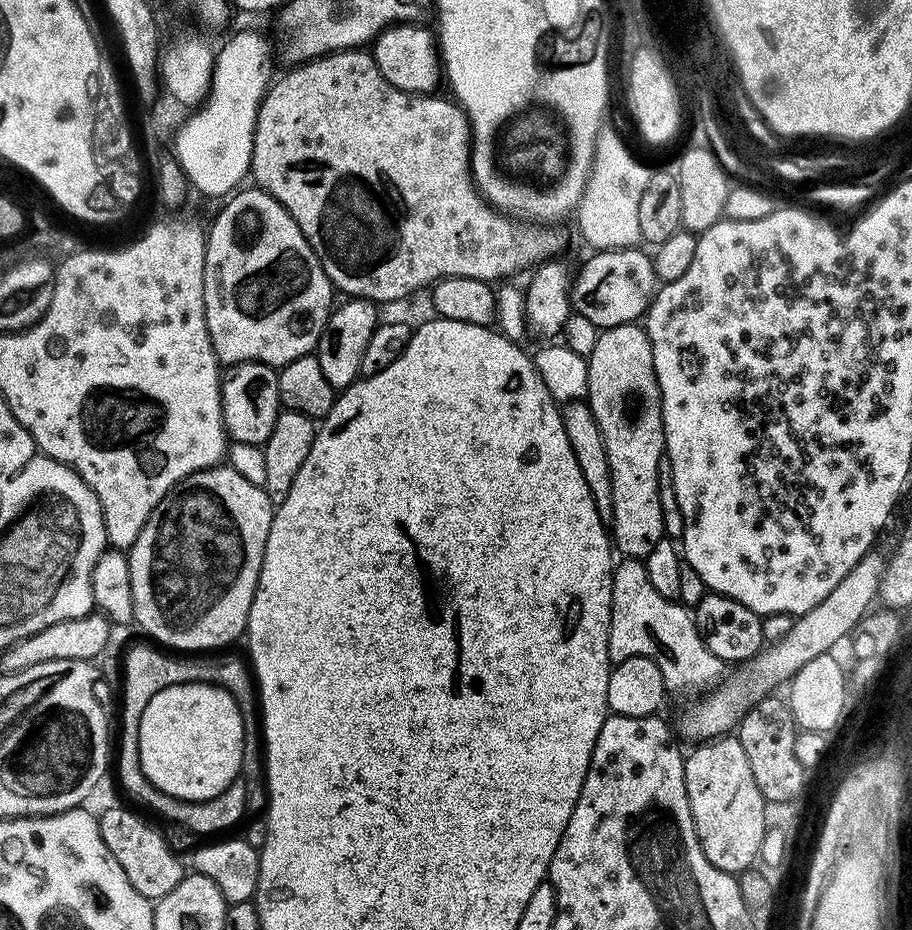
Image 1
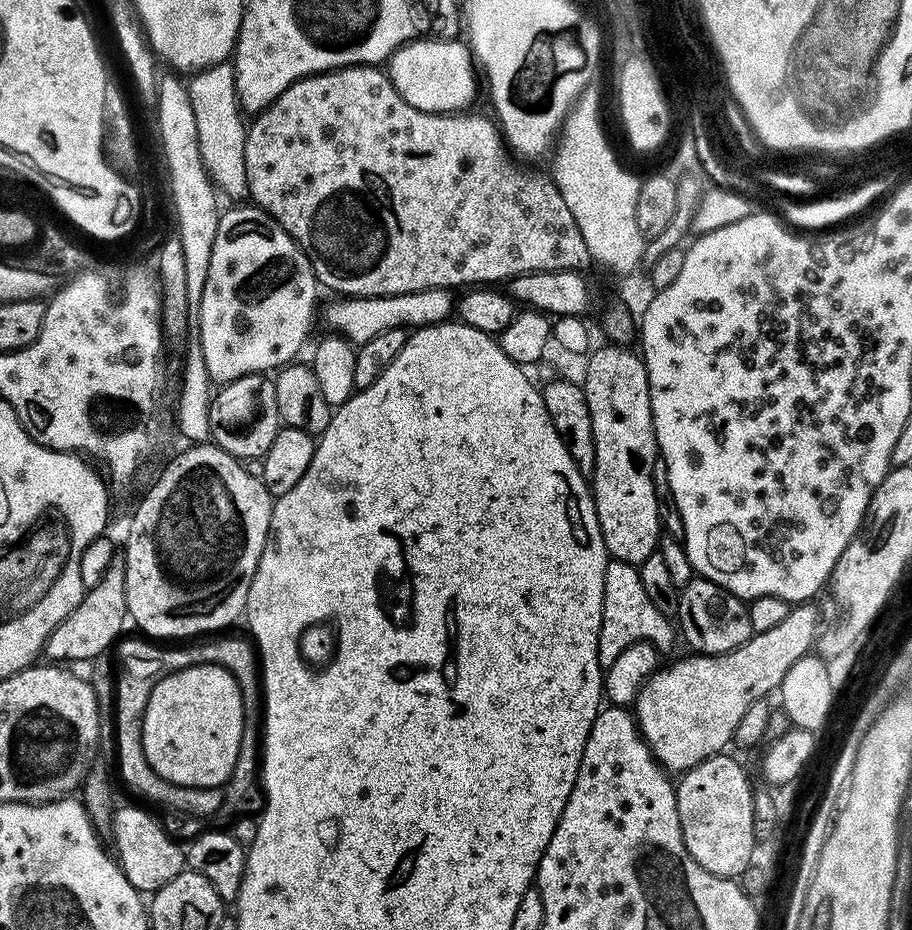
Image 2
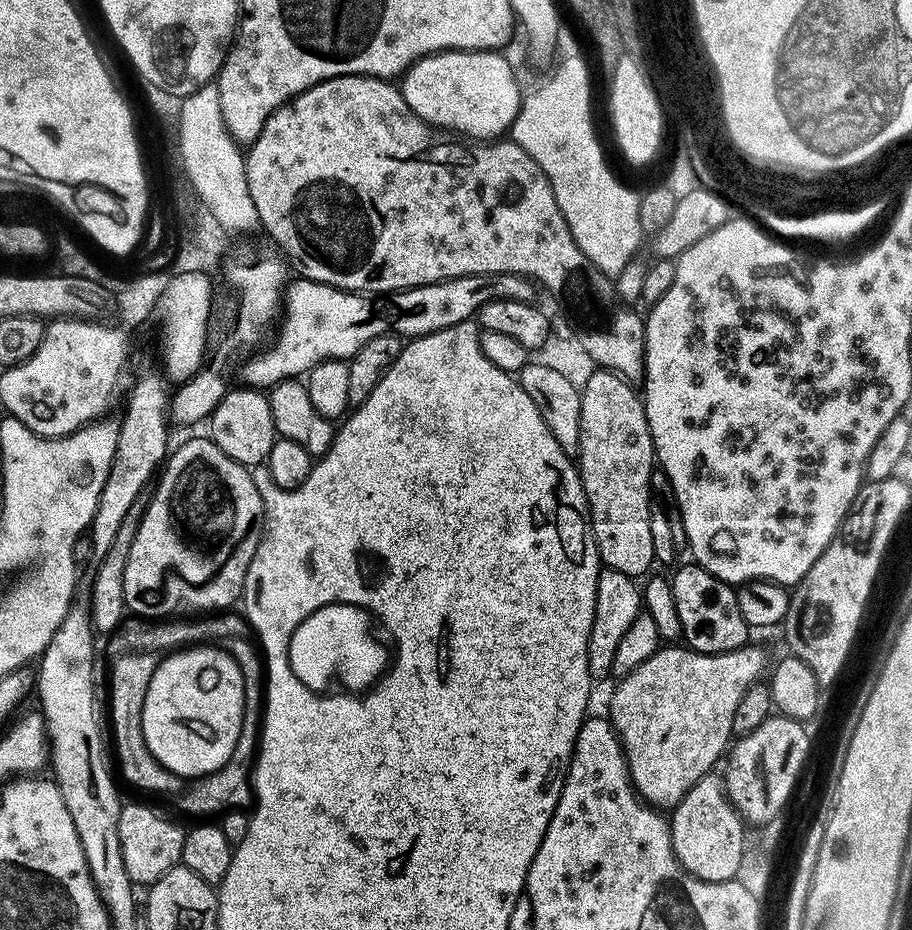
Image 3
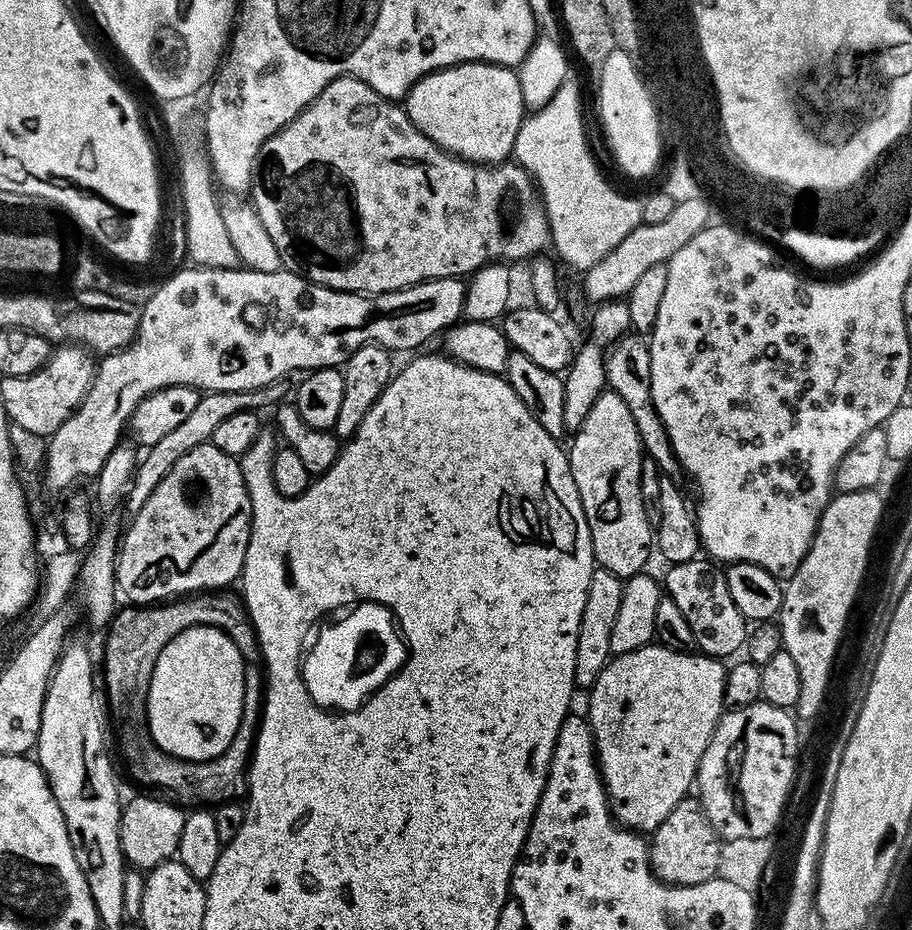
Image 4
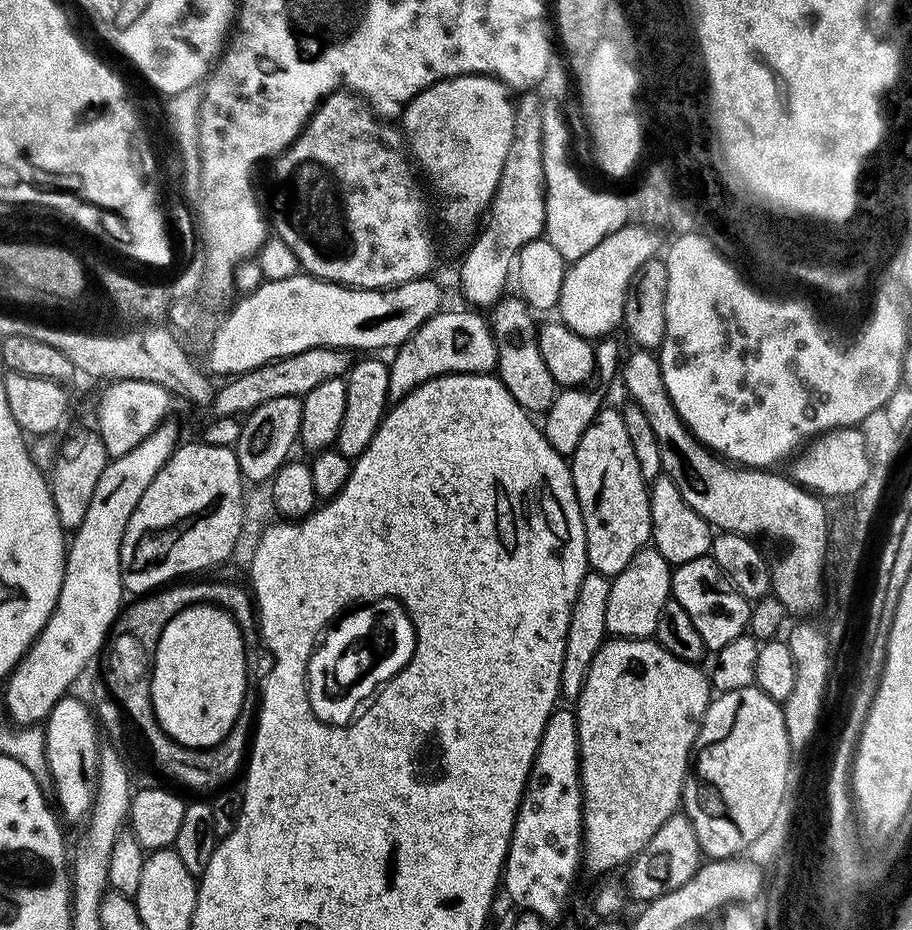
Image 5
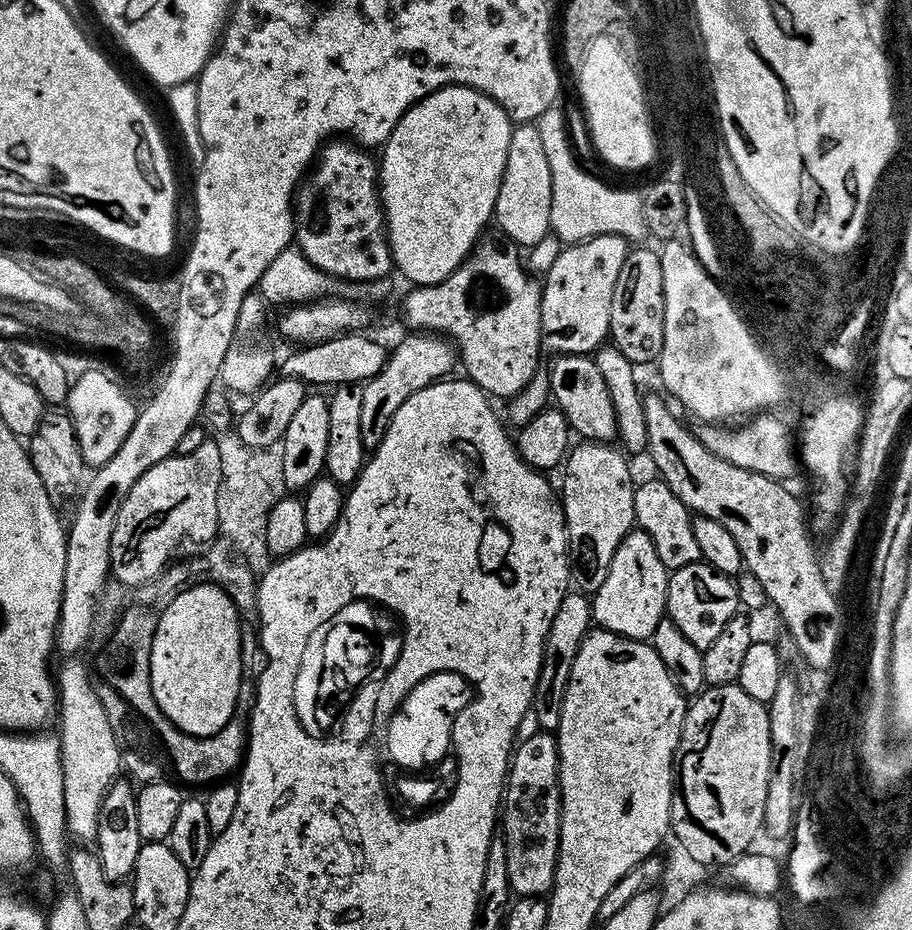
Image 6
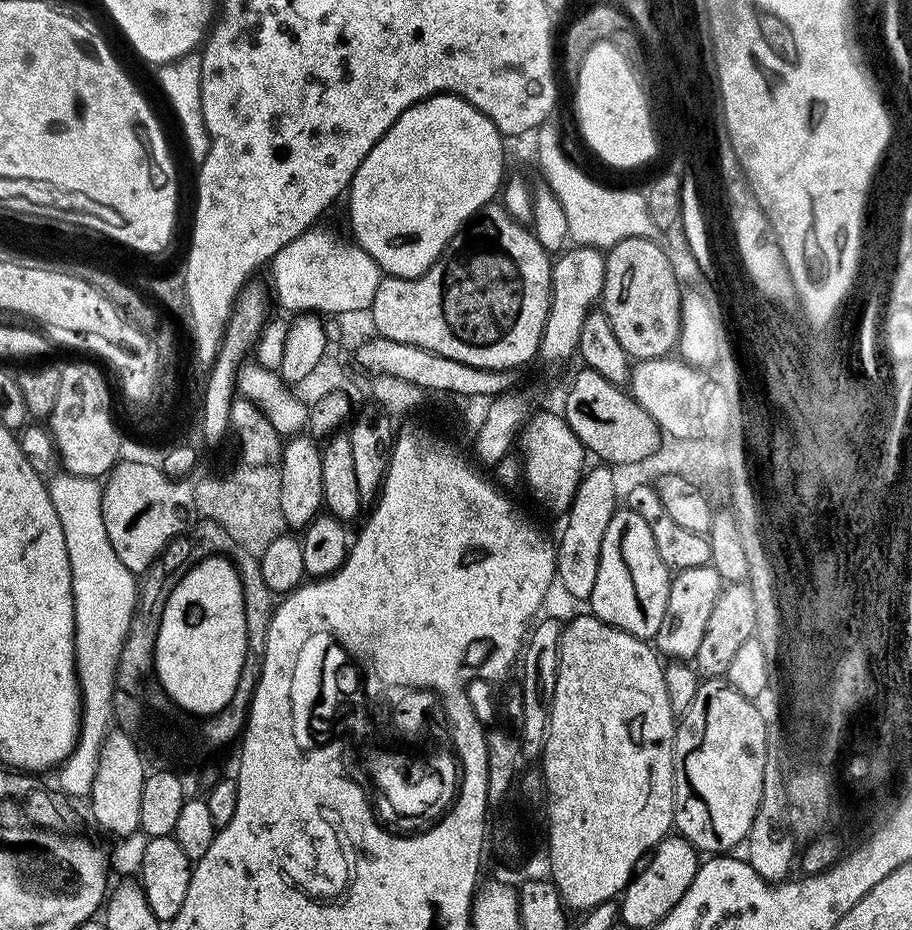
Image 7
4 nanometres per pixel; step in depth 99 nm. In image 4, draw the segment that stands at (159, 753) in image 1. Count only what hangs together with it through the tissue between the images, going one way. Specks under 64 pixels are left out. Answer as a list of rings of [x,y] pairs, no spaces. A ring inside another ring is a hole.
[[[190,626],[166,642],[146,693],[151,740],[166,754],[183,760],[212,760],[230,746],[243,718],[246,663],[222,629]]]

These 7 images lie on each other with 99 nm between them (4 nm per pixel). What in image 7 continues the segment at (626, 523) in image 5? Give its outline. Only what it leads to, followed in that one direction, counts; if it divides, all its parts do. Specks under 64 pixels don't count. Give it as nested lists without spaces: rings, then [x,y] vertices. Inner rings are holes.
[[[589,467],[580,479],[578,490],[574,494],[572,505],[566,511],[568,521],[560,532],[556,544],[556,580],[576,600],[591,601],[594,590],[594,578],[598,578],[598,562],[602,554],[602,538],[606,535],[606,526],[616,513],[618,499],[614,494],[611,467]]]

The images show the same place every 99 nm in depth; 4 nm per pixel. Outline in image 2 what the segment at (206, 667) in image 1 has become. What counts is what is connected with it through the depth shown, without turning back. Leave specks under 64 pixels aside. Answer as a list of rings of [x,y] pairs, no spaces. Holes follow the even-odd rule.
[[[220,636],[206,642],[190,642],[179,646],[163,646],[151,644],[149,641],[138,638],[125,637],[116,646],[114,658],[116,661],[116,673],[114,676],[113,691],[113,721],[116,730],[116,742],[114,752],[124,752],[124,760],[132,764],[132,768],[144,768],[148,760],[140,760],[140,751],[144,744],[141,742],[141,734],[144,729],[146,706],[149,704],[149,696],[153,686],[161,675],[168,675],[180,669],[189,668],[192,665],[214,664],[221,665],[231,673],[239,683],[240,692],[248,696],[243,702],[244,720],[254,720],[260,716],[260,680],[258,677],[258,660],[253,645],[240,638],[226,638]]]

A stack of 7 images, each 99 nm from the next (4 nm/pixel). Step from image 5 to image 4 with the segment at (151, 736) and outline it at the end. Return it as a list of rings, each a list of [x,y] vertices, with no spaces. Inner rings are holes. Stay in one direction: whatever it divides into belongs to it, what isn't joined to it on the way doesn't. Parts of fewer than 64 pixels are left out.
[[[134,702],[128,718],[120,718],[114,725],[114,731],[120,735],[118,748],[123,752],[122,760],[144,784],[153,784],[156,788],[165,788],[177,796],[177,801],[188,806],[215,806],[226,800],[236,800],[246,792],[246,773],[250,768],[250,757],[254,751],[258,724],[240,724],[226,750],[212,760],[183,760],[166,754],[149,737],[148,732],[140,732],[140,721],[146,718],[142,711],[142,702]]]

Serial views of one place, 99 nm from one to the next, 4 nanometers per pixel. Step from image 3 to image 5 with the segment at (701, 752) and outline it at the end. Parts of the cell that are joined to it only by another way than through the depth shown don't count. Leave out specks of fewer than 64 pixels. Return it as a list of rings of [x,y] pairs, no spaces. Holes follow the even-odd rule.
[[[608,638],[604,645],[594,654],[594,662],[584,679],[580,696],[574,701],[576,713],[576,730],[578,746],[580,747],[580,788],[584,791],[584,847],[582,849],[582,864],[592,872],[608,872],[611,868],[623,869],[637,854],[658,834],[658,826],[677,815],[681,807],[684,775],[688,768],[691,748],[694,746],[703,715],[706,714],[708,703],[714,696],[710,687],[709,677],[703,672],[703,667],[690,664],[670,654],[652,638]]]

